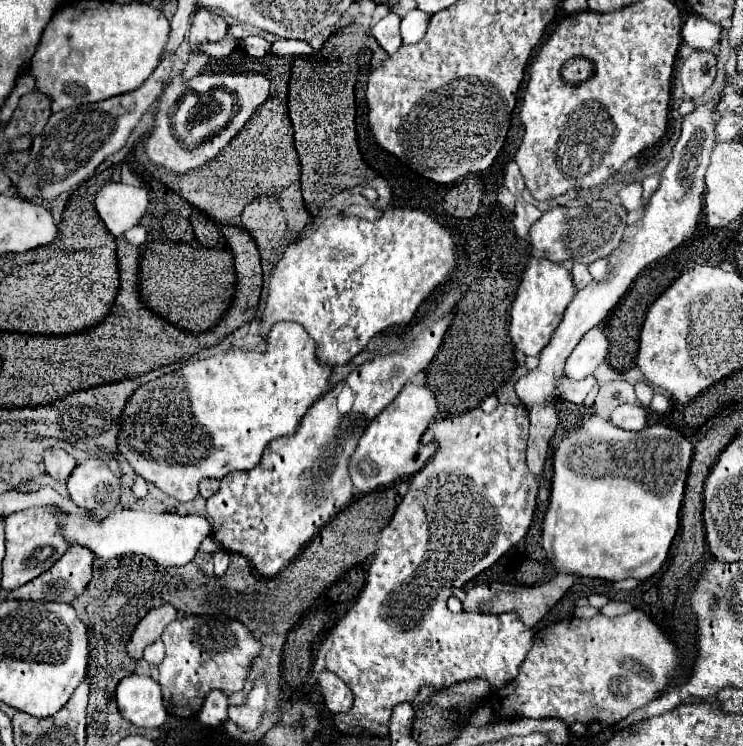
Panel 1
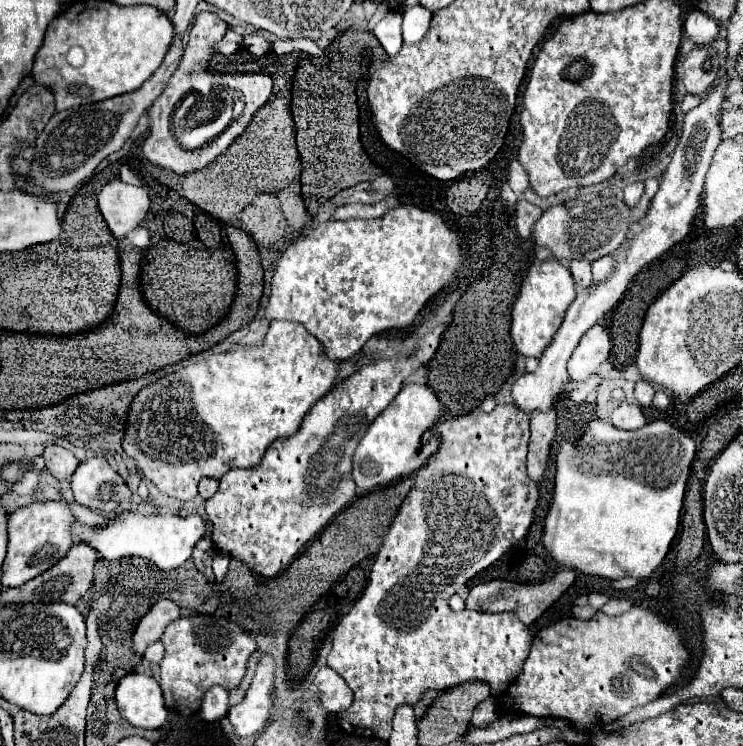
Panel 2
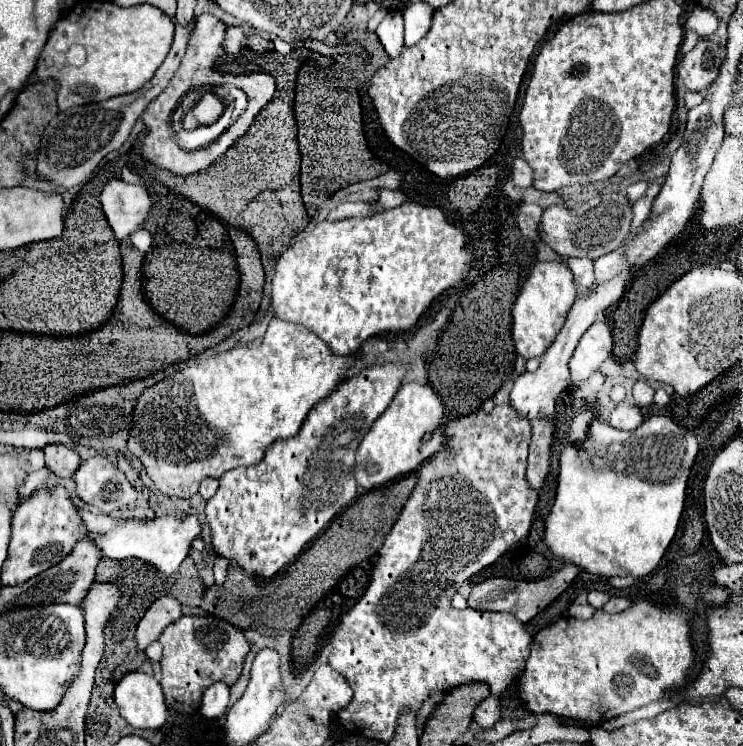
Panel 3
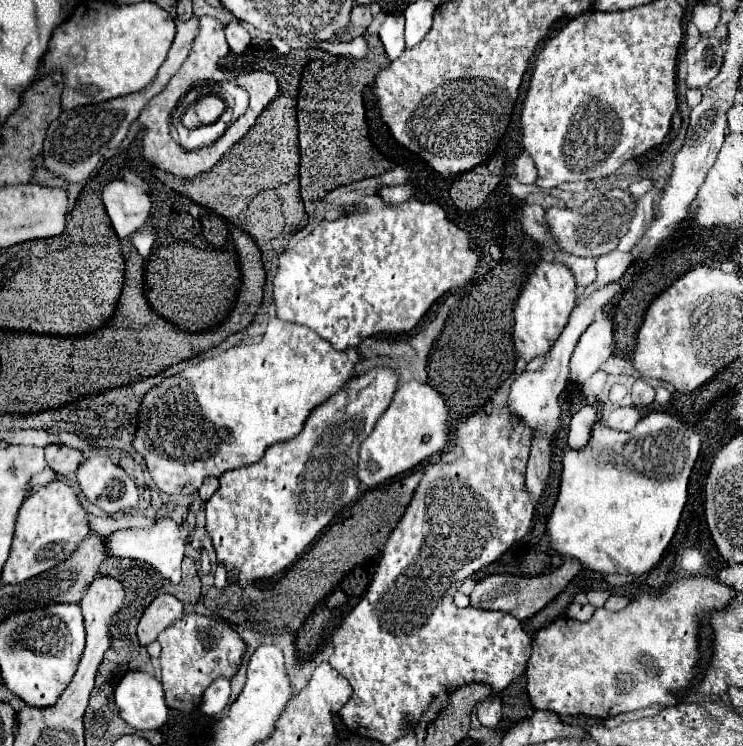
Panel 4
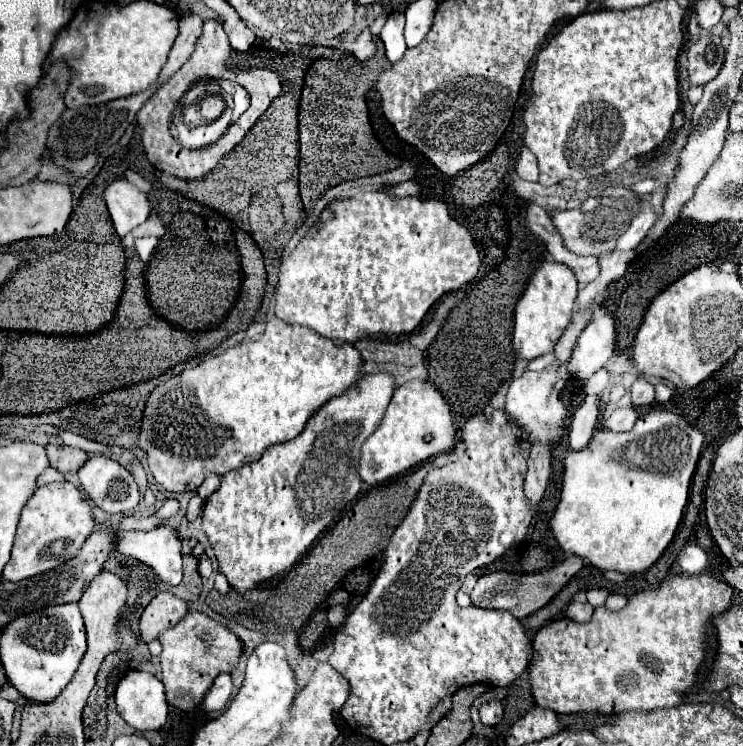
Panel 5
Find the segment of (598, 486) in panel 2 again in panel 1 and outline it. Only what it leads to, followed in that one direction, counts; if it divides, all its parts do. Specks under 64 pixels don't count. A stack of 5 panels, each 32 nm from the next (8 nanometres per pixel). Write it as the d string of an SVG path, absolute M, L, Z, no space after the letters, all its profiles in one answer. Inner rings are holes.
M600 416L588 418L584 424L580 424L572 436L564 438L558 444L558 450L554 452L554 478L552 478L552 496L550 496L550 506L546 510L544 522L542 522L542 548L546 550L548 560L556 566L558 572L572 572L576 576L588 576L588 578L604 578L604 580L624 580L624 578L636 578L636 580L646 580L650 578L666 560L666 554L670 550L670 544L676 536L678 522L680 522L680 506L682 506L682 496L684 496L684 486L688 478L688 468L690 460L694 454L694 444L682 436L678 430L664 426L664 424L652 424L640 432L628 432L612 426L608 420Z

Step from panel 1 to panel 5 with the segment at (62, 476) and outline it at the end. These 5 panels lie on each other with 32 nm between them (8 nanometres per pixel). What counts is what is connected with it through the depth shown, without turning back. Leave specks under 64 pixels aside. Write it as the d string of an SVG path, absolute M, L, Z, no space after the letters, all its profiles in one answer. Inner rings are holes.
M48 444L46 446L48 460L56 470L70 472L70 470L80 470L84 462L88 460L88 452L80 448L72 448L66 444Z

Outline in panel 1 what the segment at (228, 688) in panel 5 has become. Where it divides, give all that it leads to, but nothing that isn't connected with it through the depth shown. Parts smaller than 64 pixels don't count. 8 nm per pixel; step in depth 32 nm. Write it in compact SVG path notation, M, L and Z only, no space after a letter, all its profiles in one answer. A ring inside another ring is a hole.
M212 690L204 698L204 704L198 712L198 720L202 722L204 728L216 728L228 718L226 710L228 710L228 696L222 690Z

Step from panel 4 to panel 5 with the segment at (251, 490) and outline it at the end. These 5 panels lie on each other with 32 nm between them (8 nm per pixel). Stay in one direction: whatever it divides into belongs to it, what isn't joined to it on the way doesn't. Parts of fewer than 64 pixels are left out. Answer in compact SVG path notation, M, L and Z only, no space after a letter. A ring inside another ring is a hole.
M368 374L346 394L328 400L326 408L306 424L300 436L280 446L270 446L260 460L222 476L220 488L204 502L202 530L216 554L220 572L224 572L236 592L244 594L256 584L290 570L298 558L308 552L314 540L334 522L334 518L358 498L362 490L362 478L358 474L360 448L384 418L392 392L392 376Z

